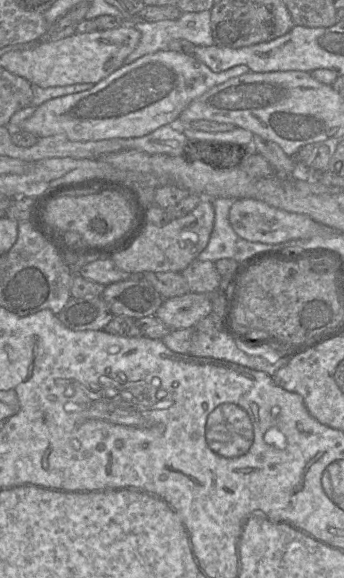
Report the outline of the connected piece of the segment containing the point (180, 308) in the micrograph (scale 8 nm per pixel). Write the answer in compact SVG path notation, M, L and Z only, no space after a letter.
M189 292L179 297L164 299L155 316L160 319L171 331L194 328L204 317L212 313L212 303L209 294Z

